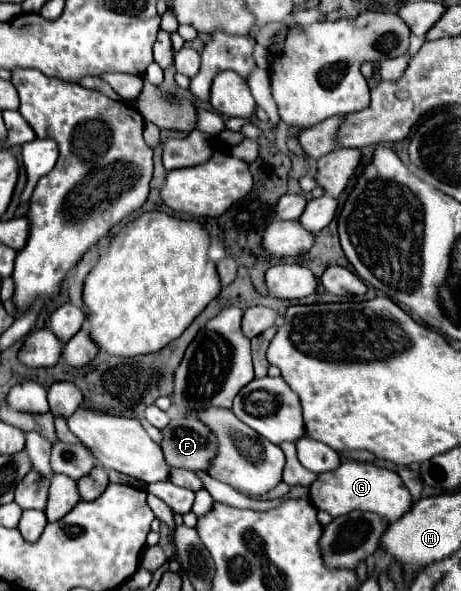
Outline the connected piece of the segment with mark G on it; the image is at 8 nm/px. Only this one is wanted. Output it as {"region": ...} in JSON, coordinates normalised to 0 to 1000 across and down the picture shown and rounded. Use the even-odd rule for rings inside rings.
{"region":[[[770,778],[744,782],[727,799],[692,802],[688,812],[670,822],[670,843],[688,856],[688,863],[714,866],[722,876],[748,873],[766,863],[783,863],[822,870],[835,887],[861,883],[896,856],[887,829],[874,822],[870,809],[852,795],[822,792],[805,782],[770,782]]]}

